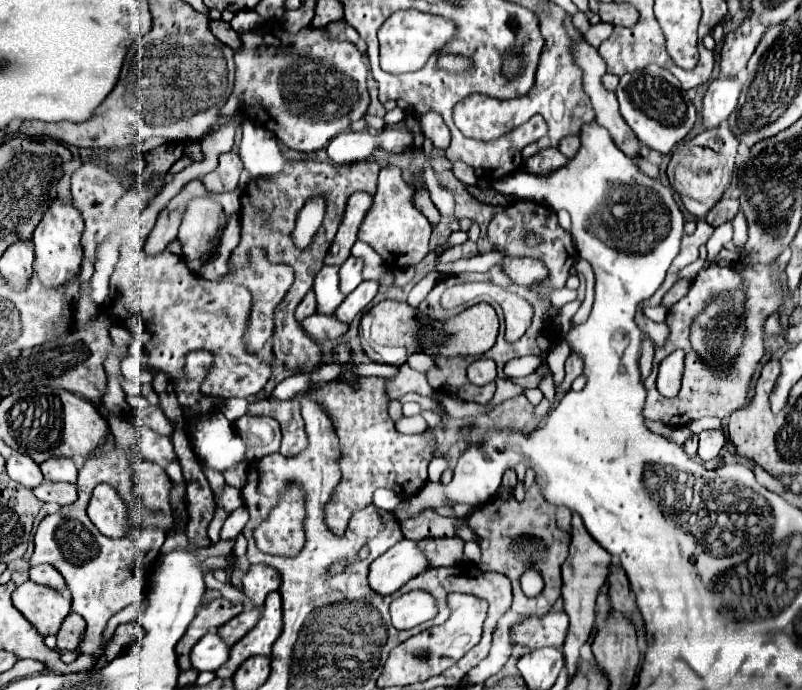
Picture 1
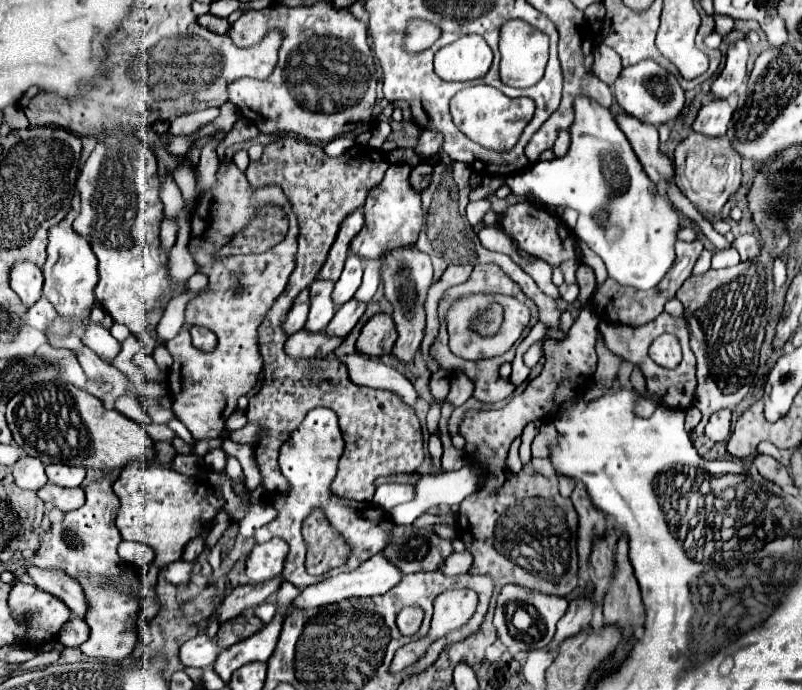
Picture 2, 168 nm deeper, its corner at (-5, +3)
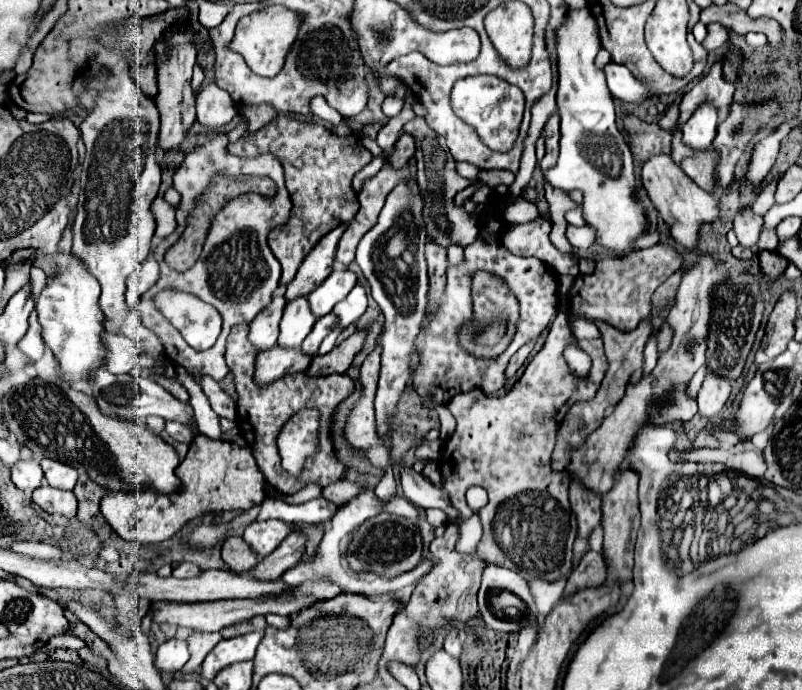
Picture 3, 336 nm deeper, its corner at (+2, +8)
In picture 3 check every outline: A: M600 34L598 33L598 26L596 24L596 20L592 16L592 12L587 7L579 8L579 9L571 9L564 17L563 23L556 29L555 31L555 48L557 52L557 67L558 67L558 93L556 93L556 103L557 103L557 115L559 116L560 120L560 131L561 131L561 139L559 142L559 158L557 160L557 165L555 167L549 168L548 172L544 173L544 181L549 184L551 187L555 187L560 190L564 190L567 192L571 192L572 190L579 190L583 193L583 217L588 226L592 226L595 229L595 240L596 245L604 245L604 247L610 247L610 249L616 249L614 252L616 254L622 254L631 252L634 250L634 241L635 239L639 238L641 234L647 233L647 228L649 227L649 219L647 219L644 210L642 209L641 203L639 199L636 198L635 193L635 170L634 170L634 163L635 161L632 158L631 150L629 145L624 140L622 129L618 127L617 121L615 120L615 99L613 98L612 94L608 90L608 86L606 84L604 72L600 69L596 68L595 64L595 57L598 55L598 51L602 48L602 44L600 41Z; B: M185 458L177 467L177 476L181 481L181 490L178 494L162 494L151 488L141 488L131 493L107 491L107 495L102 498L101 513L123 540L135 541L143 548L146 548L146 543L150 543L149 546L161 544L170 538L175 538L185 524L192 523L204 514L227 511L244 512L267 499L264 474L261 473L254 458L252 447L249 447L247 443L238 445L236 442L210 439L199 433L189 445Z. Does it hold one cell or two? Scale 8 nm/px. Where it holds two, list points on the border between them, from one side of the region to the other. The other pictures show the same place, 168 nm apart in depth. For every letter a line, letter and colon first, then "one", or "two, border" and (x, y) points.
A: one
B: one

